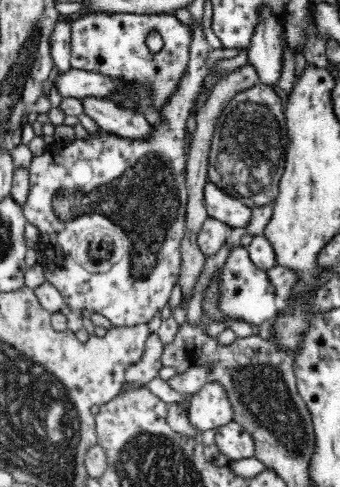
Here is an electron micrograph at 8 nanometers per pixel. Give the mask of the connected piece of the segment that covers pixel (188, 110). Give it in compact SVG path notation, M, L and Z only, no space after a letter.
M192 17L192 21L188 26L190 26L190 31L192 32L192 41L187 70L184 72L175 94L159 113L162 116L163 122L160 125L153 125L153 134L149 140L128 140L104 132L101 137L89 135L86 140L76 138L72 143L52 140L50 145L45 147L45 152L42 155L32 158L28 169L30 189L26 203L23 205L23 215L28 223L38 227L40 239L36 250L43 257L44 276L46 276L46 280L51 285L54 285L54 288L60 291L63 295L63 300L70 306L71 313L66 316L66 328L75 335L82 329L80 309L88 309L90 312L100 313L100 315L104 315L111 322L111 325L116 327L132 327L140 323L147 324L168 303L170 292L180 276L182 260L179 248L187 231L185 227L187 215L187 189L185 184L187 158L184 152L184 145L186 145L186 119L194 115L194 110L196 109L195 101L198 98L199 92L207 85L208 64L206 60L208 59L208 53L212 51L208 40L206 40L206 32L204 32L201 23Z

